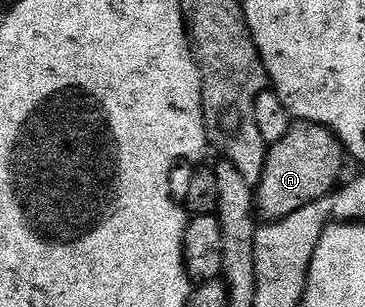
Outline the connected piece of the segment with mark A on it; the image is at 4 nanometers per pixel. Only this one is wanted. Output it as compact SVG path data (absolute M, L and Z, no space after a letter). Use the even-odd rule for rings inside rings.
M306 120L294 123L287 130L285 137L272 144L265 153L263 174L260 182L255 185L255 208L260 219L265 222L282 220L287 218L287 214L295 214L295 210L303 210L303 206L329 195L342 179L341 167L344 166L345 160L347 161L347 153L331 129Z

